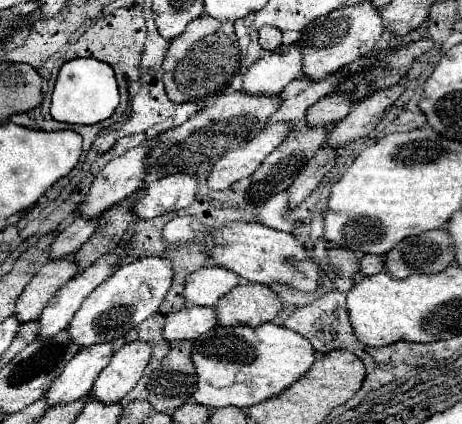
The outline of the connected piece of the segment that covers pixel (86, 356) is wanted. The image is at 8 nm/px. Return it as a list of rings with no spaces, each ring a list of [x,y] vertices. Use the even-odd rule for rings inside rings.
[[[100,343],[94,347],[80,349],[74,359],[70,359],[64,367],[64,371],[52,379],[50,389],[46,391],[44,399],[50,407],[60,403],[74,403],[82,397],[86,397],[92,389],[92,383],[96,381],[98,373],[108,365],[114,349],[110,343]]]

